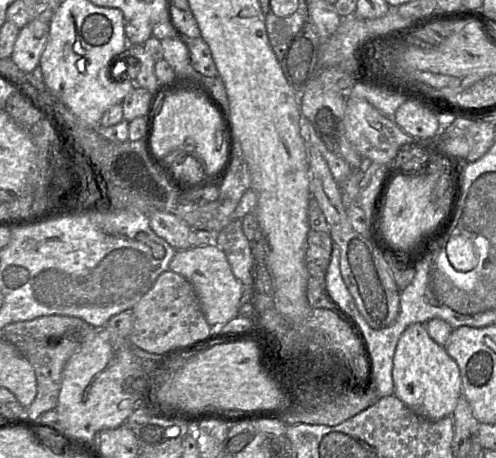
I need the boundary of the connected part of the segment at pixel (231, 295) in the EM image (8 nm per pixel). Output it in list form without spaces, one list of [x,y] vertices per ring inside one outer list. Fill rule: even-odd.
[[[216,245],[176,250],[169,270],[183,276],[194,288],[203,315],[210,326],[226,324],[238,316],[243,284],[234,276],[225,253]]]

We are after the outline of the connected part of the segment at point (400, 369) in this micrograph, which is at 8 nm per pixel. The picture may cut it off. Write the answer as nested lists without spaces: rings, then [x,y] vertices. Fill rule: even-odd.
[[[412,324],[400,336],[392,368],[394,395],[411,411],[426,420],[437,421],[452,415],[462,395],[462,383],[456,362],[443,346],[428,334],[425,324]]]

